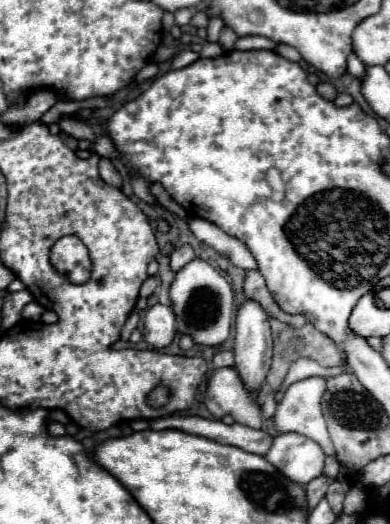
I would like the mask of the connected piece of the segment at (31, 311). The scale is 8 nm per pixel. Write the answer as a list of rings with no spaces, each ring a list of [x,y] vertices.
[[[30,302],[30,304],[26,304],[24,310],[22,310],[22,318],[24,318],[24,320],[38,322],[40,316],[42,316],[42,312],[44,312],[44,308],[42,308],[38,302]]]

